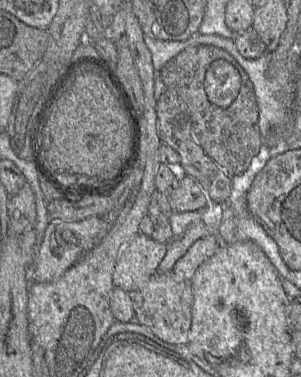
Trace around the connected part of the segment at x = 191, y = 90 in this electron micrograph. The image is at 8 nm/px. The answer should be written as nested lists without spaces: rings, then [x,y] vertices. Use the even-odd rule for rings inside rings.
[[[213,45],[190,46],[160,70],[162,81],[184,102],[193,133],[204,152],[229,176],[248,169],[262,147],[253,83],[227,51]]]

